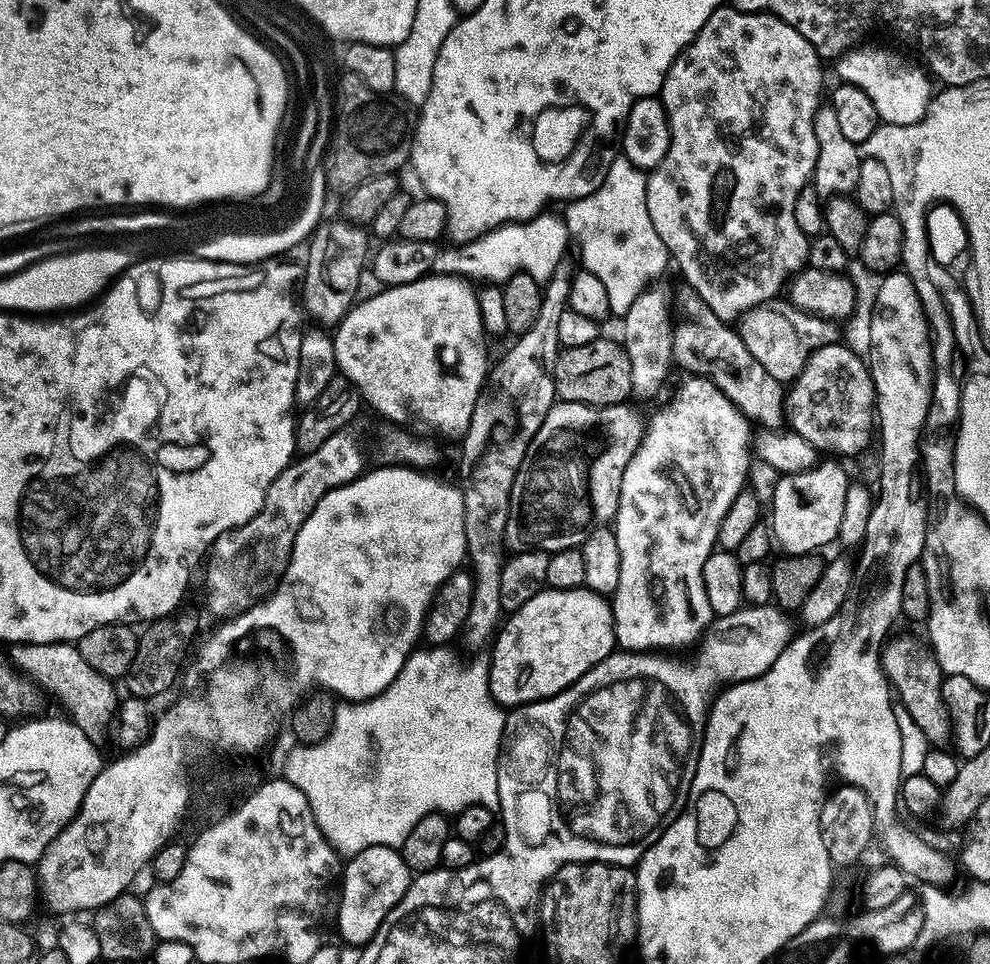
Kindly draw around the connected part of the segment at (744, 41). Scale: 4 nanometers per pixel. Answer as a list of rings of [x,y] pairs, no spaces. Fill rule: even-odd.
[[[721,6],[706,18],[702,30],[688,43],[677,56],[672,57],[672,65],[666,74],[664,84],[658,93],[658,99],[664,104],[670,126],[670,146],[666,150],[666,158],[647,173],[646,210],[650,210],[650,222],[654,222],[654,230],[658,230],[658,238],[668,247],[671,259],[680,267],[683,283],[689,284],[697,294],[726,322],[739,321],[751,308],[762,302],[777,299],[786,285],[807,265],[808,245],[810,238],[798,230],[798,222],[794,218],[794,202],[798,202],[798,194],[809,187],[812,172],[818,162],[818,138],[814,136],[814,120],[816,112],[822,107],[820,95],[824,92],[824,68],[822,57],[786,22],[782,22],[771,12],[740,12],[731,6]],[[724,170],[728,182],[716,182],[716,174]]]

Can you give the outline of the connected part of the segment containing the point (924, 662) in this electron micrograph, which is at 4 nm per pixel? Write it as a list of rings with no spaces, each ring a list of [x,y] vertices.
[[[910,638],[889,639],[881,649],[881,664],[889,685],[896,691],[901,707],[907,710],[922,730],[931,747],[947,747],[952,740],[952,719],[942,698],[943,672],[935,657]]]

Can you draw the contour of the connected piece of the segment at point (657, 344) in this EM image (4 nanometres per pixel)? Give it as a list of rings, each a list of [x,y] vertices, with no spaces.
[[[649,286],[634,300],[628,313],[622,317],[624,337],[622,343],[630,358],[630,382],[632,396],[640,400],[652,400],[660,392],[668,371],[673,371],[672,330],[674,320],[670,313],[670,296],[660,286]]]

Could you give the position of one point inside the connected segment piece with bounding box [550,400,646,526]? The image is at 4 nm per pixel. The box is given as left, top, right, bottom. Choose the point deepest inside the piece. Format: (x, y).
(623, 431)

